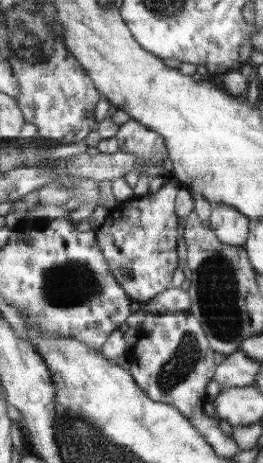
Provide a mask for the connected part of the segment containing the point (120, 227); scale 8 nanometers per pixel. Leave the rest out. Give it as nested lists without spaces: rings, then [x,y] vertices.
[[[170,181],[156,193],[123,200],[119,206],[111,209],[107,221],[98,230],[99,242],[106,257],[112,262],[113,272],[127,288],[127,292],[141,304],[159,297],[180,281],[179,247],[184,230],[177,213],[177,199],[183,187],[185,185],[179,181]]]

